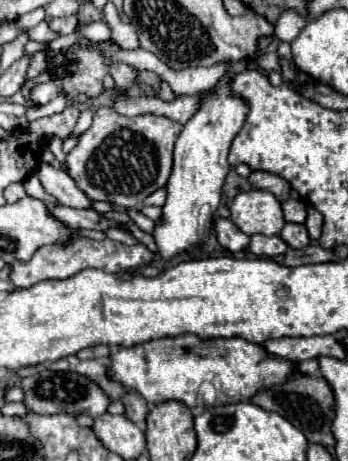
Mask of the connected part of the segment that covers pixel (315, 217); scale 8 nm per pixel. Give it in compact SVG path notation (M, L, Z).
M308 205L308 217L306 217L306 229L310 233L310 239L316 241L320 237L320 231L322 231L322 215L312 207Z

